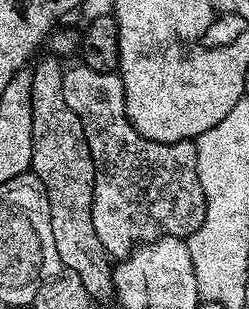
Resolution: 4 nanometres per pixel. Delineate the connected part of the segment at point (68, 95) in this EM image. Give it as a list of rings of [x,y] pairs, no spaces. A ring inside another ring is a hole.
[[[76,64],[76,69],[68,68],[63,74],[63,86],[65,87],[65,103],[77,111],[77,119],[81,119],[83,124],[83,134],[87,137],[89,151],[95,160],[95,198],[93,199],[93,227],[97,231],[97,239],[105,247],[105,251],[112,258],[122,259],[135,248],[136,245],[144,245],[147,241],[155,241],[159,237],[177,237],[186,239],[190,237],[201,223],[205,223],[205,191],[201,187],[201,179],[197,175],[197,147],[194,140],[178,141],[177,143],[157,143],[145,139],[131,126],[131,121],[127,118],[127,104],[123,94],[123,81],[118,72],[106,73],[105,71],[93,71],[88,65]]]

